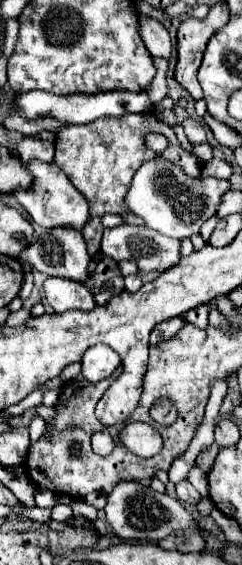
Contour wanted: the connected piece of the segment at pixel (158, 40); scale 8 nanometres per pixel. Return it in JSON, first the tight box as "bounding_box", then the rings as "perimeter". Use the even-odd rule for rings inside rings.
{"bounding_box":[139,16,171,60],"perimeter":[[[141,16],[139,18],[139,32],[141,32],[141,38],[143,38],[147,50],[151,52],[151,56],[169,60],[171,38],[169,38],[169,32],[165,30],[165,26],[161,22],[157,22],[149,16]]]}

